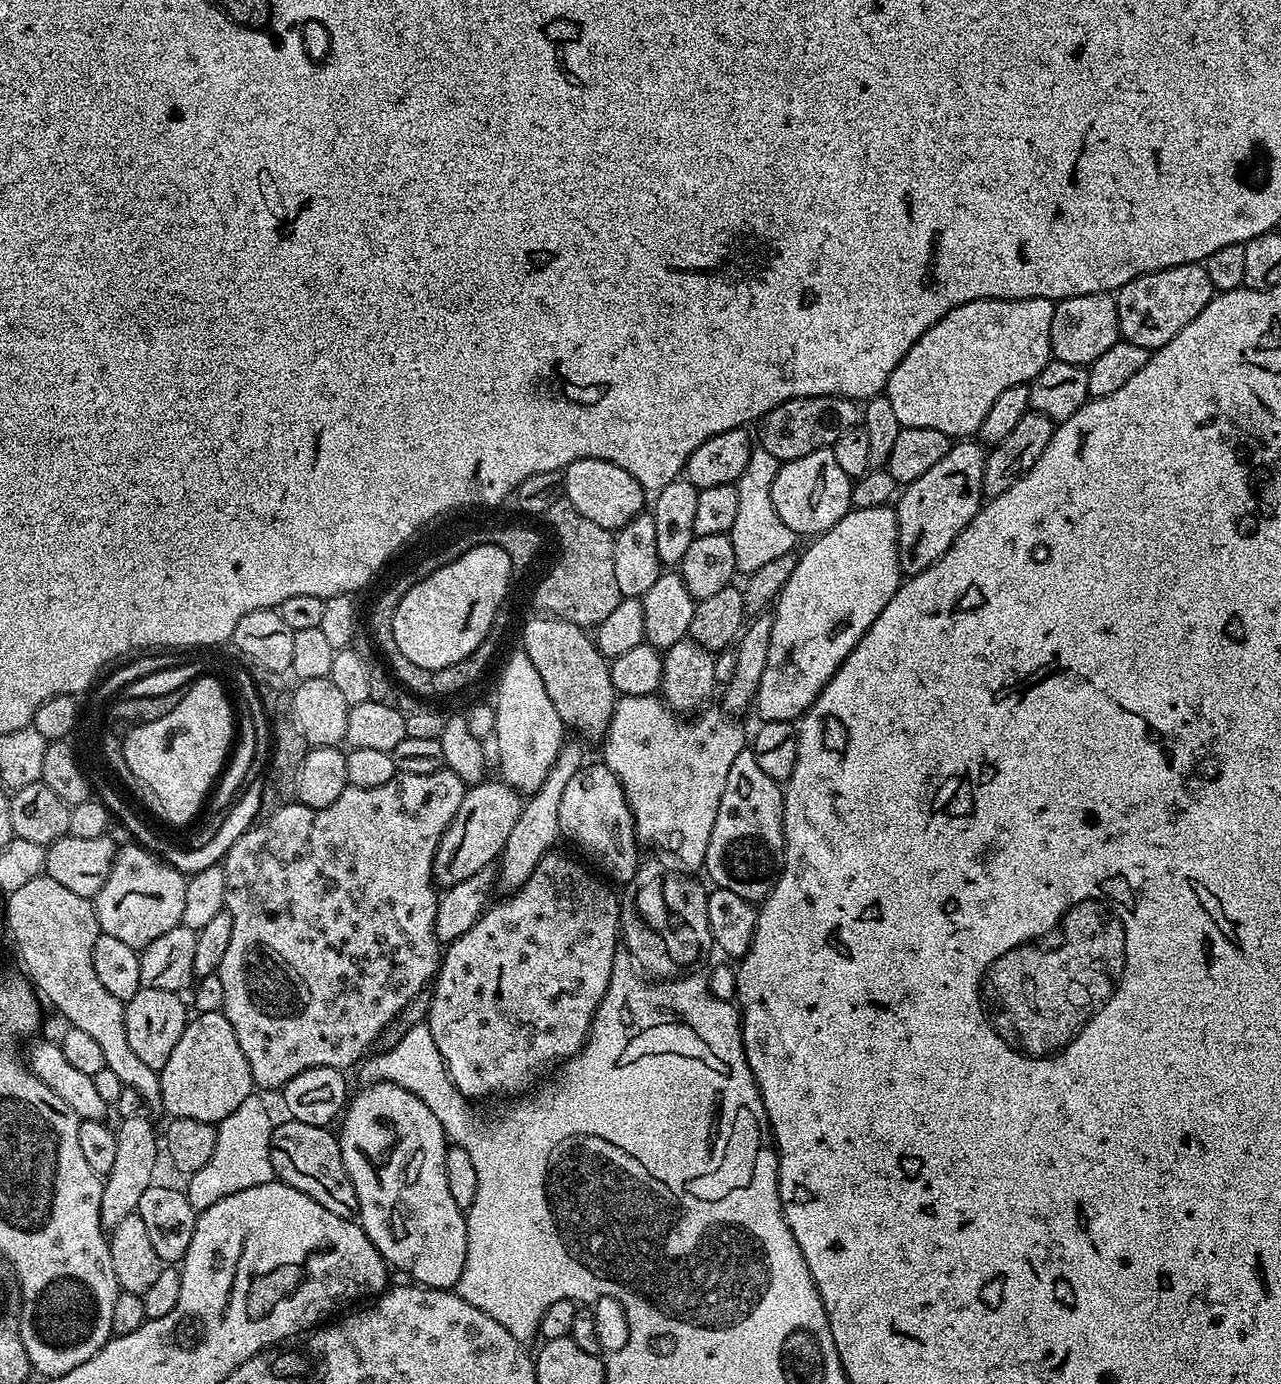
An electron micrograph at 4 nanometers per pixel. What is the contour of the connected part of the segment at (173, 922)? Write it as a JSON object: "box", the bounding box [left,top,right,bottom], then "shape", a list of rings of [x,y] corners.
{"box":[94,842,186,950],"shape":[[[128,842],[125,848],[123,845],[117,851],[102,890],[94,898],[101,933],[119,938],[126,946],[137,950],[154,942],[154,938],[162,938],[166,930],[179,926],[182,909],[186,907],[186,876],[148,851],[135,842]]]}

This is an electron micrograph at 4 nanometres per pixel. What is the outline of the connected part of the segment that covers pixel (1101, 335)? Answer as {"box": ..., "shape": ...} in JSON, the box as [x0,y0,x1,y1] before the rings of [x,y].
{"box":[1050,292,1121,366],"shape":[[[1095,292],[1066,298],[1056,304],[1054,318],[1050,322],[1050,342],[1055,359],[1087,366],[1094,362],[1094,358],[1106,354],[1106,350],[1110,350],[1110,346],[1114,346],[1119,339],[1121,335],[1115,295]]]}

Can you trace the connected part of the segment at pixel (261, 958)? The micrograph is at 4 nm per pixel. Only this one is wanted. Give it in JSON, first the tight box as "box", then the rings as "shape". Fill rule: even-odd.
{"box":[218,766,465,1089],"shape":[[[447,766],[434,774],[398,774],[383,786],[349,786],[334,798],[334,802],[330,802],[330,806],[311,808],[299,802],[283,806],[262,825],[252,824],[225,853],[222,859],[226,874],[224,907],[232,915],[234,930],[230,930],[230,946],[226,946],[218,973],[225,995],[222,1011],[230,1026],[234,1026],[238,1046],[242,1046],[246,1062],[250,1062],[252,1083],[257,1089],[283,1089],[290,1078],[302,1074],[302,1070],[307,1068],[348,1070],[351,1064],[359,1065],[365,1059],[364,1051],[379,1038],[380,1031],[429,987],[442,959],[442,944],[435,934],[439,902],[438,888],[432,875],[434,854],[438,850],[438,842],[442,842],[442,834],[446,834],[454,814],[458,814],[458,806],[462,806],[465,791],[462,778]]]}

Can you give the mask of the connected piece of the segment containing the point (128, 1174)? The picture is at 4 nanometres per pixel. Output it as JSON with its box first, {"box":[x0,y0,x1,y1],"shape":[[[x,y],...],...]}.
{"box":[100,1114,158,1230],"shape":[[[141,1114],[134,1118],[120,1120],[116,1129],[118,1154],[114,1158],[114,1170],[103,1181],[102,1206],[100,1221],[106,1230],[118,1226],[122,1218],[133,1215],[142,1198],[142,1194],[154,1183],[152,1176],[156,1172],[156,1144],[158,1148],[158,1130],[147,1120],[147,1115]]]}

